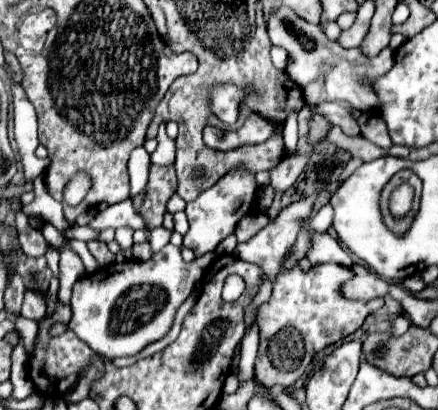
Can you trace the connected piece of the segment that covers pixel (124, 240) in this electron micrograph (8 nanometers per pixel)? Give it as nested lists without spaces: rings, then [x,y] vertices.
[[[120,227],[120,229],[116,229],[114,239],[118,241],[118,245],[122,249],[128,249],[128,247],[132,247],[132,233],[134,233],[132,227]]]

